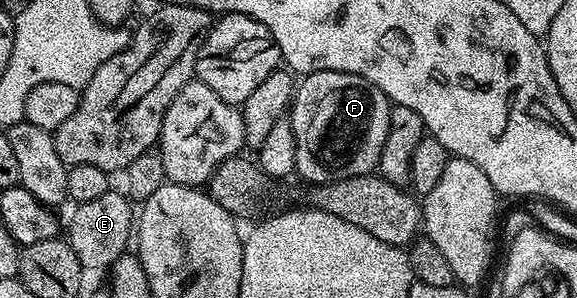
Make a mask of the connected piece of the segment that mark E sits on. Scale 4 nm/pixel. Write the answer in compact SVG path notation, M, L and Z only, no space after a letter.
M109 191L105 195L101 195L98 199L89 199L89 203L81 203L72 208L71 222L66 222L65 225L65 240L73 247L73 255L77 255L77 259L82 263L84 270L91 271L91 269L103 269L103 271L110 270L114 265L115 260L122 257L124 253L128 252L130 243L133 241L133 226L137 221L137 213L133 208L131 210L132 202L128 200L122 192Z

